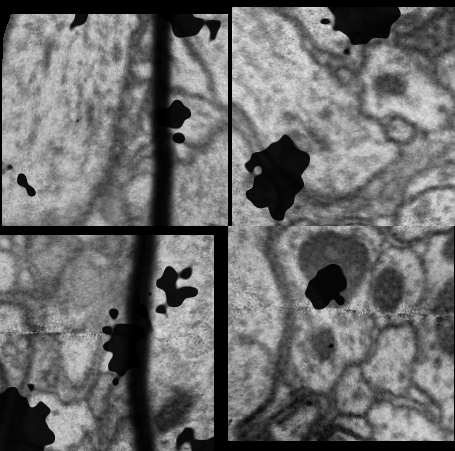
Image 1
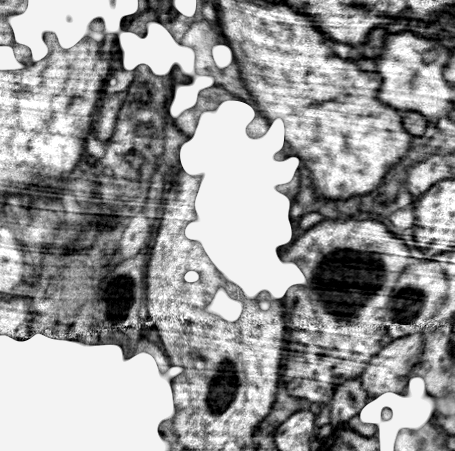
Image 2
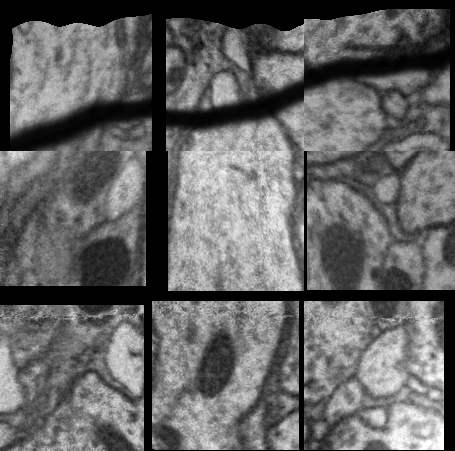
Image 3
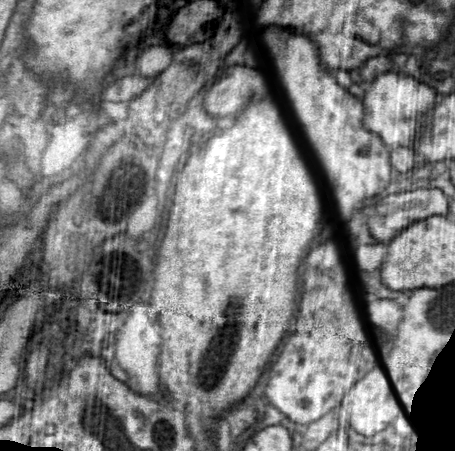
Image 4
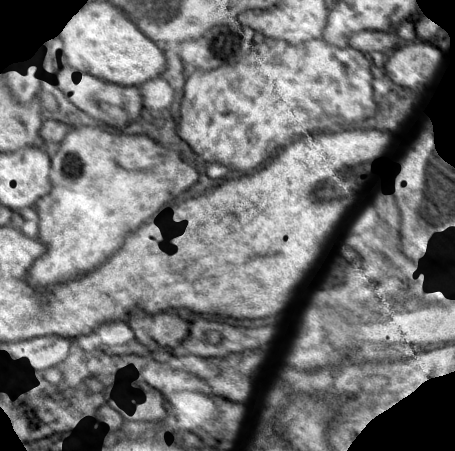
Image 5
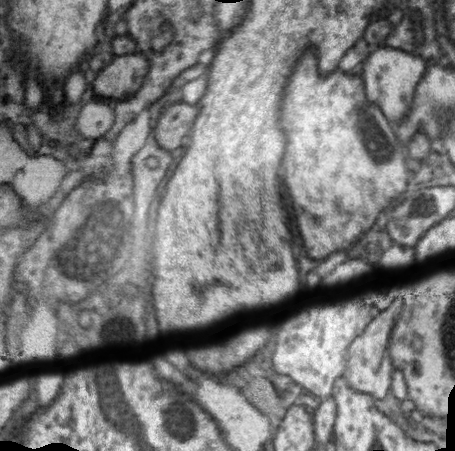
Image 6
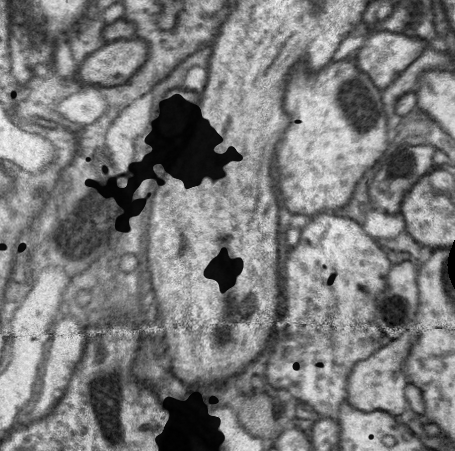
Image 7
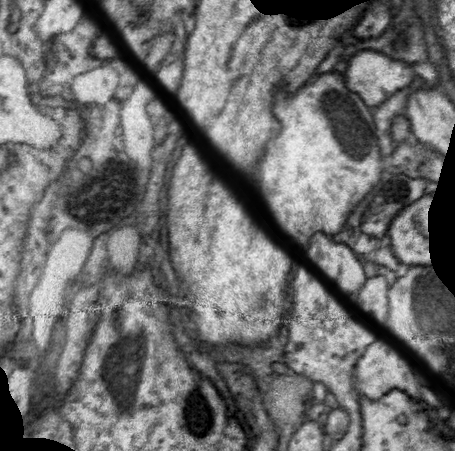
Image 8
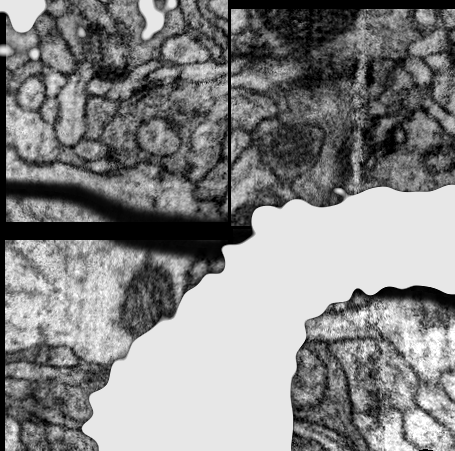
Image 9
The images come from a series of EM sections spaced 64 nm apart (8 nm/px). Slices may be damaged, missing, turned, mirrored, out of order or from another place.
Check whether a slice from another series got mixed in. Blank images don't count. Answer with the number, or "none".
9

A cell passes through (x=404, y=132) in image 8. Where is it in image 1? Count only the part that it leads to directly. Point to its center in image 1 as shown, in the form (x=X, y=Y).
(x=400, y=131)

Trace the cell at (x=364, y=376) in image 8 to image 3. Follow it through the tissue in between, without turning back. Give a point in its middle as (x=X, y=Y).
(x=381, y=370)

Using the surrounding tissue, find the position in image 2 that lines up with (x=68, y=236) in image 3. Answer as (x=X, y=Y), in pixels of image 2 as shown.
(x=90, y=271)

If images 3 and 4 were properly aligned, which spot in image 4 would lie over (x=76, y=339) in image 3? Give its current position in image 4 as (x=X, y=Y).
(x=89, y=325)

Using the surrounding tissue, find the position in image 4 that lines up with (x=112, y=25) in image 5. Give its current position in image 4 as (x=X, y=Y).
(x=450, y=270)

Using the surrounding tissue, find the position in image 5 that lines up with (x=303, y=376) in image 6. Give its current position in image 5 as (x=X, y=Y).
(x=360, y=84)

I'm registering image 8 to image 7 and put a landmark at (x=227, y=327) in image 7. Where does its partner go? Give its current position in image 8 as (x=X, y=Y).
(x=246, y=319)

